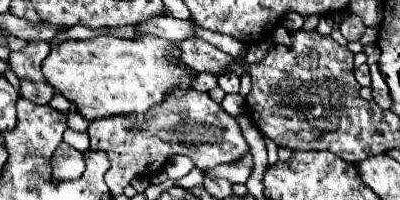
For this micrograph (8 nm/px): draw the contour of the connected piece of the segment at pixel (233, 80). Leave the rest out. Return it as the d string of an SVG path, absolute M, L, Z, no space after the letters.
M224 74L224 76L218 76L218 86L226 92L226 94L234 94L240 90L240 78L236 74Z

